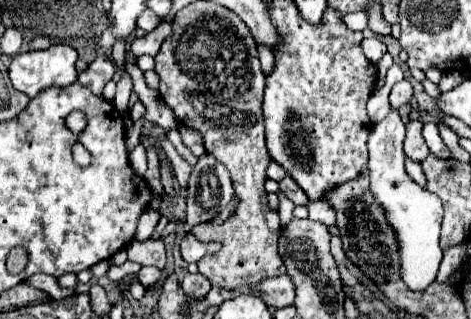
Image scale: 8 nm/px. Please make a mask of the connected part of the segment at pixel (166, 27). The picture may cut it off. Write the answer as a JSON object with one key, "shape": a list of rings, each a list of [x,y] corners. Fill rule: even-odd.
{"shape":[[[162,21],[154,31],[146,33],[142,39],[134,39],[132,43],[132,51],[134,55],[156,55],[162,41],[172,33],[172,21]]]}

